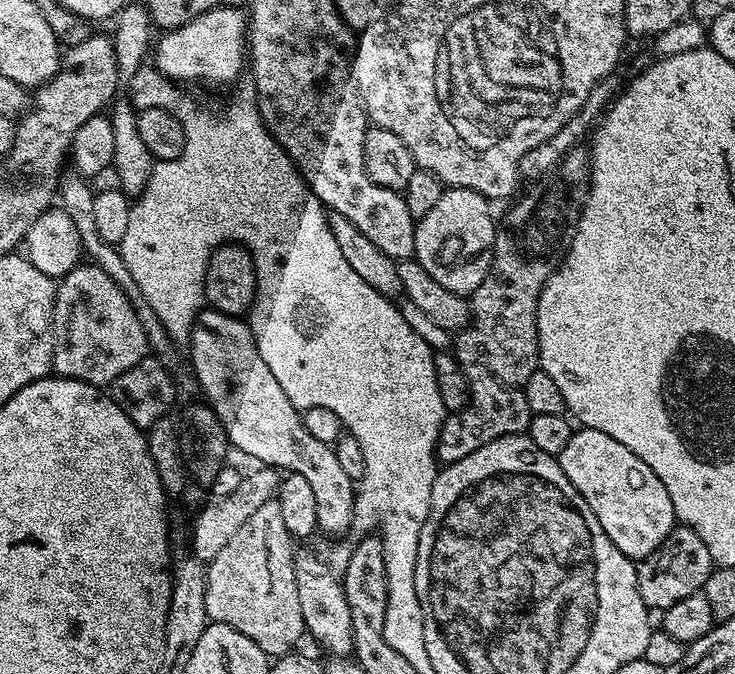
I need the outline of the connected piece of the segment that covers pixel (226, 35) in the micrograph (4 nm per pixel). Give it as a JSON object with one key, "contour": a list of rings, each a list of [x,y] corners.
{"contour":[[[217,6],[188,24],[165,31],[155,41],[154,67],[168,79],[188,84],[232,84],[246,68],[246,12],[243,7]]]}

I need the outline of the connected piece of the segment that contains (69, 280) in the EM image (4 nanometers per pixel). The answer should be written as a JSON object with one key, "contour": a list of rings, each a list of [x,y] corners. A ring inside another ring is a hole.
{"contour":[[[78,266],[70,270],[56,285],[56,301],[52,311],[52,372],[58,376],[65,376],[67,380],[108,386],[118,378],[118,374],[130,370],[130,366],[149,355],[150,347],[134,306],[114,282],[114,278],[110,278],[110,274],[106,274],[101,268],[84,267]]]}

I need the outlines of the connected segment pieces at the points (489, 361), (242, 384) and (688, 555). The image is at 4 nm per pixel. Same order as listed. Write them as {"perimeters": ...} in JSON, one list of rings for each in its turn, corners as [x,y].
{"perimeters":[[[[583,147],[571,148],[552,171],[545,172],[533,183],[536,185],[505,214],[504,221],[499,221],[492,247],[492,265],[482,286],[470,294],[470,323],[454,336],[454,355],[468,380],[470,398],[461,412],[448,414],[444,419],[436,444],[436,454],[441,465],[453,464],[466,458],[466,454],[474,454],[474,450],[482,450],[486,442],[527,433],[533,414],[530,406],[526,406],[526,382],[530,374],[538,371],[540,362],[536,321],[538,298],[546,282],[560,267],[560,261],[568,254],[592,183],[590,152],[587,147]]],[[[215,310],[197,314],[186,343],[192,359],[191,375],[204,391],[203,399],[213,408],[228,435],[229,445],[257,465],[287,470],[306,478],[318,506],[317,529],[340,536],[352,528],[352,514],[357,489],[352,479],[341,469],[333,445],[310,438],[301,409],[286,398],[278,378],[254,342],[251,327],[239,316],[227,316]]],[[[677,526],[667,540],[662,541],[645,560],[639,561],[636,585],[642,602],[649,610],[674,606],[674,602],[682,602],[682,598],[690,598],[690,594],[701,591],[713,567],[706,542],[702,542],[692,528]]]]}

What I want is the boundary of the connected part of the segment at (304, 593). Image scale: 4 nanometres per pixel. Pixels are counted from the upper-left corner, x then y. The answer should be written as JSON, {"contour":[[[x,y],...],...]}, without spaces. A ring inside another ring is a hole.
{"contour":[[[300,546],[295,549],[294,582],[298,582],[298,603],[302,606],[304,630],[313,636],[328,651],[329,657],[351,657],[354,646],[353,626],[350,623],[350,605],[346,603],[343,579],[310,549]]]}

